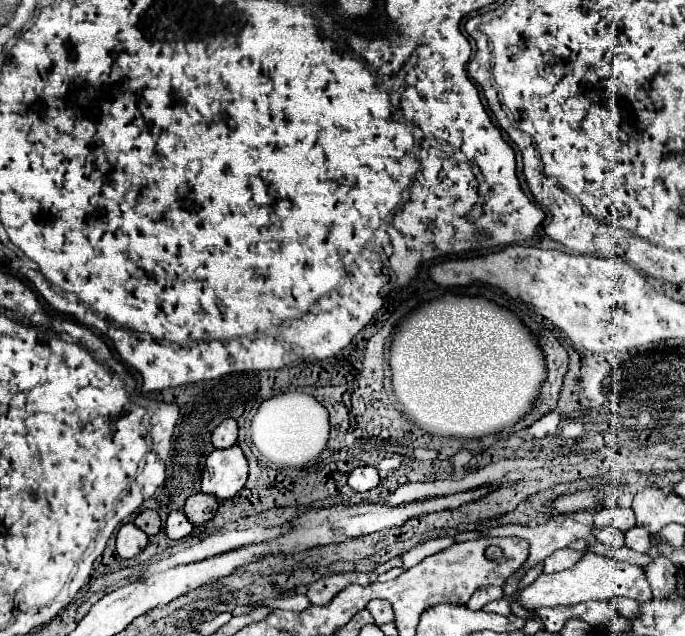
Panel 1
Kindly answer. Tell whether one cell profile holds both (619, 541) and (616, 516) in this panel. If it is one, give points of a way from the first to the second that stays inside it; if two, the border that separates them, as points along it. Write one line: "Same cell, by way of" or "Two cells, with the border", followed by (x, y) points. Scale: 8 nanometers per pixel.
Two cells, with the border (594, 526), (597, 526), (598, 528), (613, 526), (621, 530)

